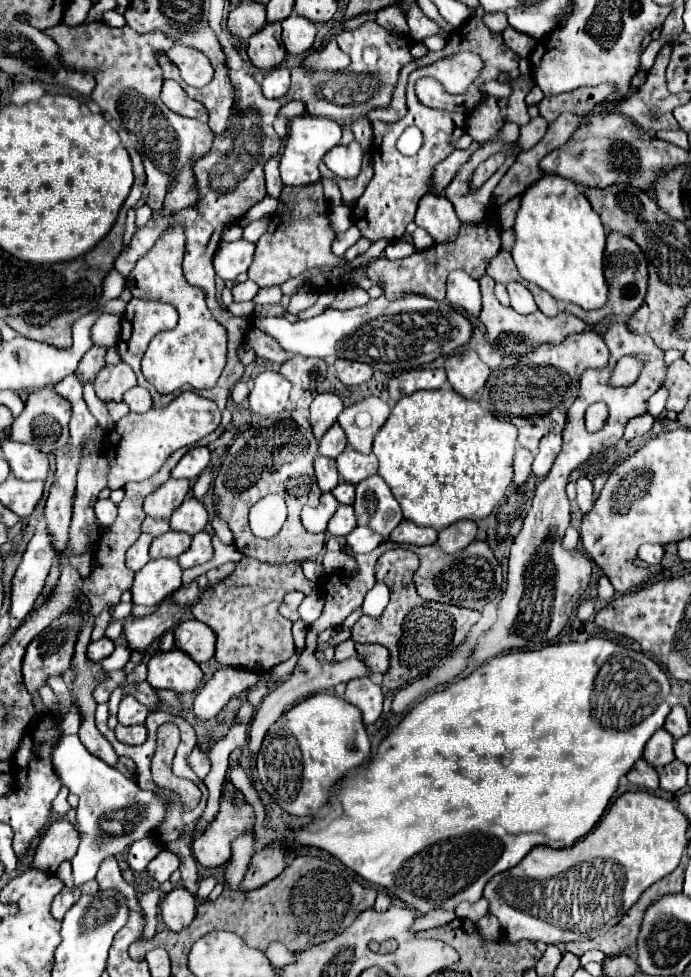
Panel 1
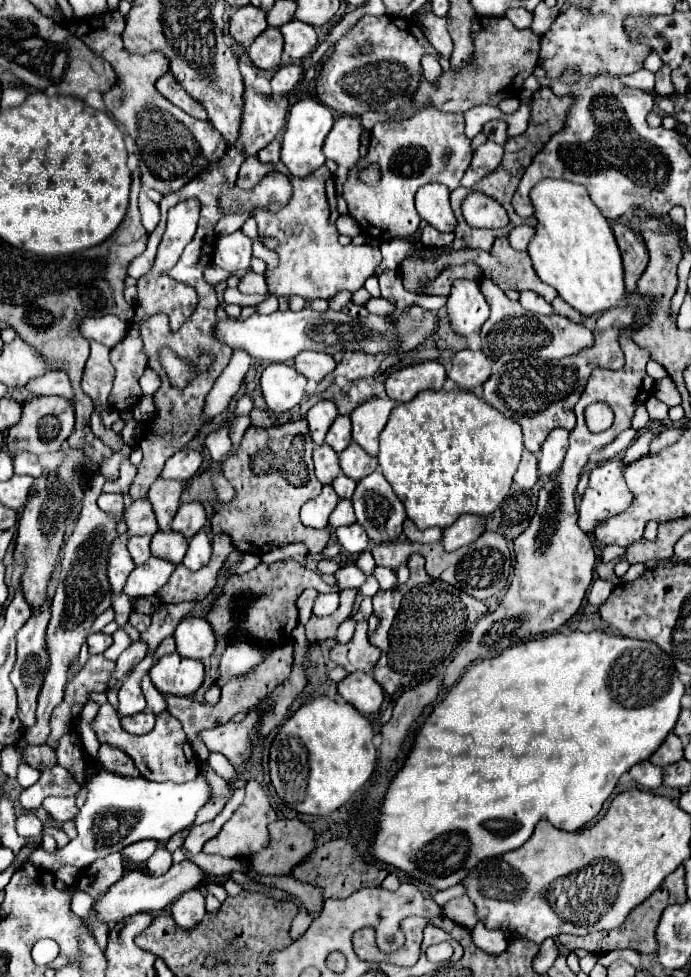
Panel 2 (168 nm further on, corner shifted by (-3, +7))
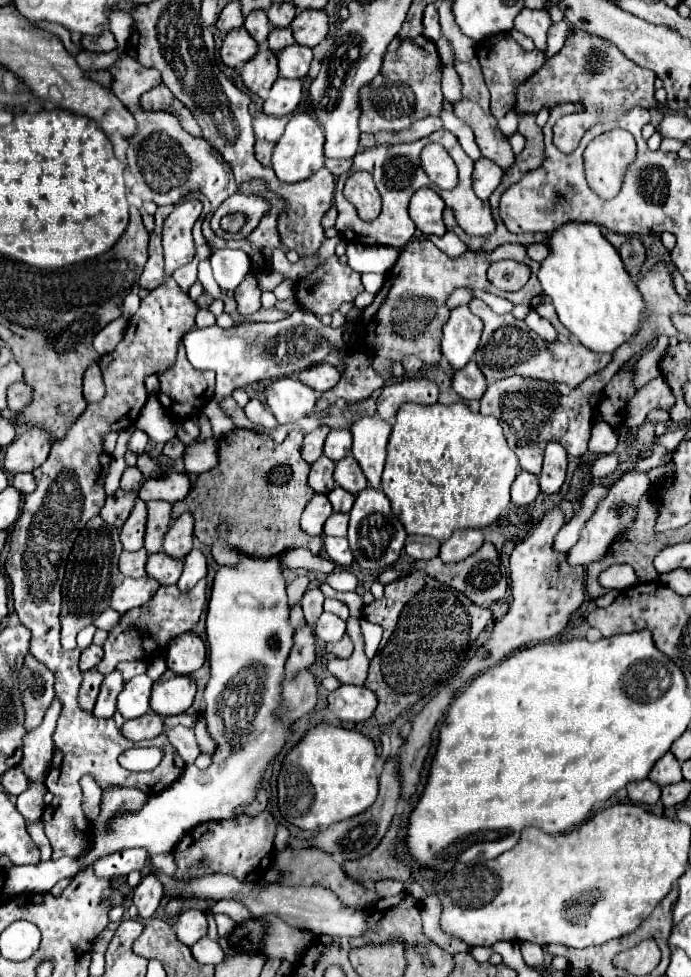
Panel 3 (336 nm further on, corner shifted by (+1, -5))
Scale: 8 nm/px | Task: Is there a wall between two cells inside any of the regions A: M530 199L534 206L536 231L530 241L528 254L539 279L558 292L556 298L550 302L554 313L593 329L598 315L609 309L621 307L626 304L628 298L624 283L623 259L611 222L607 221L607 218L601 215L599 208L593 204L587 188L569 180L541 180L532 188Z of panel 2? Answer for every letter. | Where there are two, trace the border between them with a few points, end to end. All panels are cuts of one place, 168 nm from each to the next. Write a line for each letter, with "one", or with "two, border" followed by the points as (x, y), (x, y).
A: two, border (557, 295), (582, 315), (594, 318)

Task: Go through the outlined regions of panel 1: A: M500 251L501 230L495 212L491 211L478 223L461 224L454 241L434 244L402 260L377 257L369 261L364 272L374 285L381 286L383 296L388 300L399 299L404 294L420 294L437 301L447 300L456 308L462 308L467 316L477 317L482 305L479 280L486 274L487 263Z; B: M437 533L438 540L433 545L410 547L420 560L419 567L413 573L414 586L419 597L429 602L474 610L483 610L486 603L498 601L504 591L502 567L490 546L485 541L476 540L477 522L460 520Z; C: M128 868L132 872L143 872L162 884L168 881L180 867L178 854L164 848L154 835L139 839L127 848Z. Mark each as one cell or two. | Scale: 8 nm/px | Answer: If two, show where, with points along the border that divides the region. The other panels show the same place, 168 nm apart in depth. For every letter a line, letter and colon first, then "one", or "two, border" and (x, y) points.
A: two, border (478, 280), (462, 269), (454, 269), (446, 278), (445, 299)
B: two, border (475, 540), (462, 550), (451, 554), (441, 550), (436, 542)
C: two, border (163, 848), (147, 863), (144, 869), (145, 872)

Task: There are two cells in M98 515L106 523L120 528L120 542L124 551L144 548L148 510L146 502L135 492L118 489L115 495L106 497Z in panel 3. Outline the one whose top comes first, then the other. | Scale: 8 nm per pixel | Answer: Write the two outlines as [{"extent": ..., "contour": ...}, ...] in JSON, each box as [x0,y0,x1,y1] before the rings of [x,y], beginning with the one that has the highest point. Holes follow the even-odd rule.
[{"extent":[98,488,136,528],"contour":[[[120,488],[115,495],[106,497],[98,515],[106,523],[120,528],[130,516],[136,496],[135,492],[124,491]]]},{"extent":[120,496,147,551],"contour":[[[136,496],[130,516],[120,527],[120,542],[124,551],[136,551],[144,548],[147,517],[146,502]]]}]

